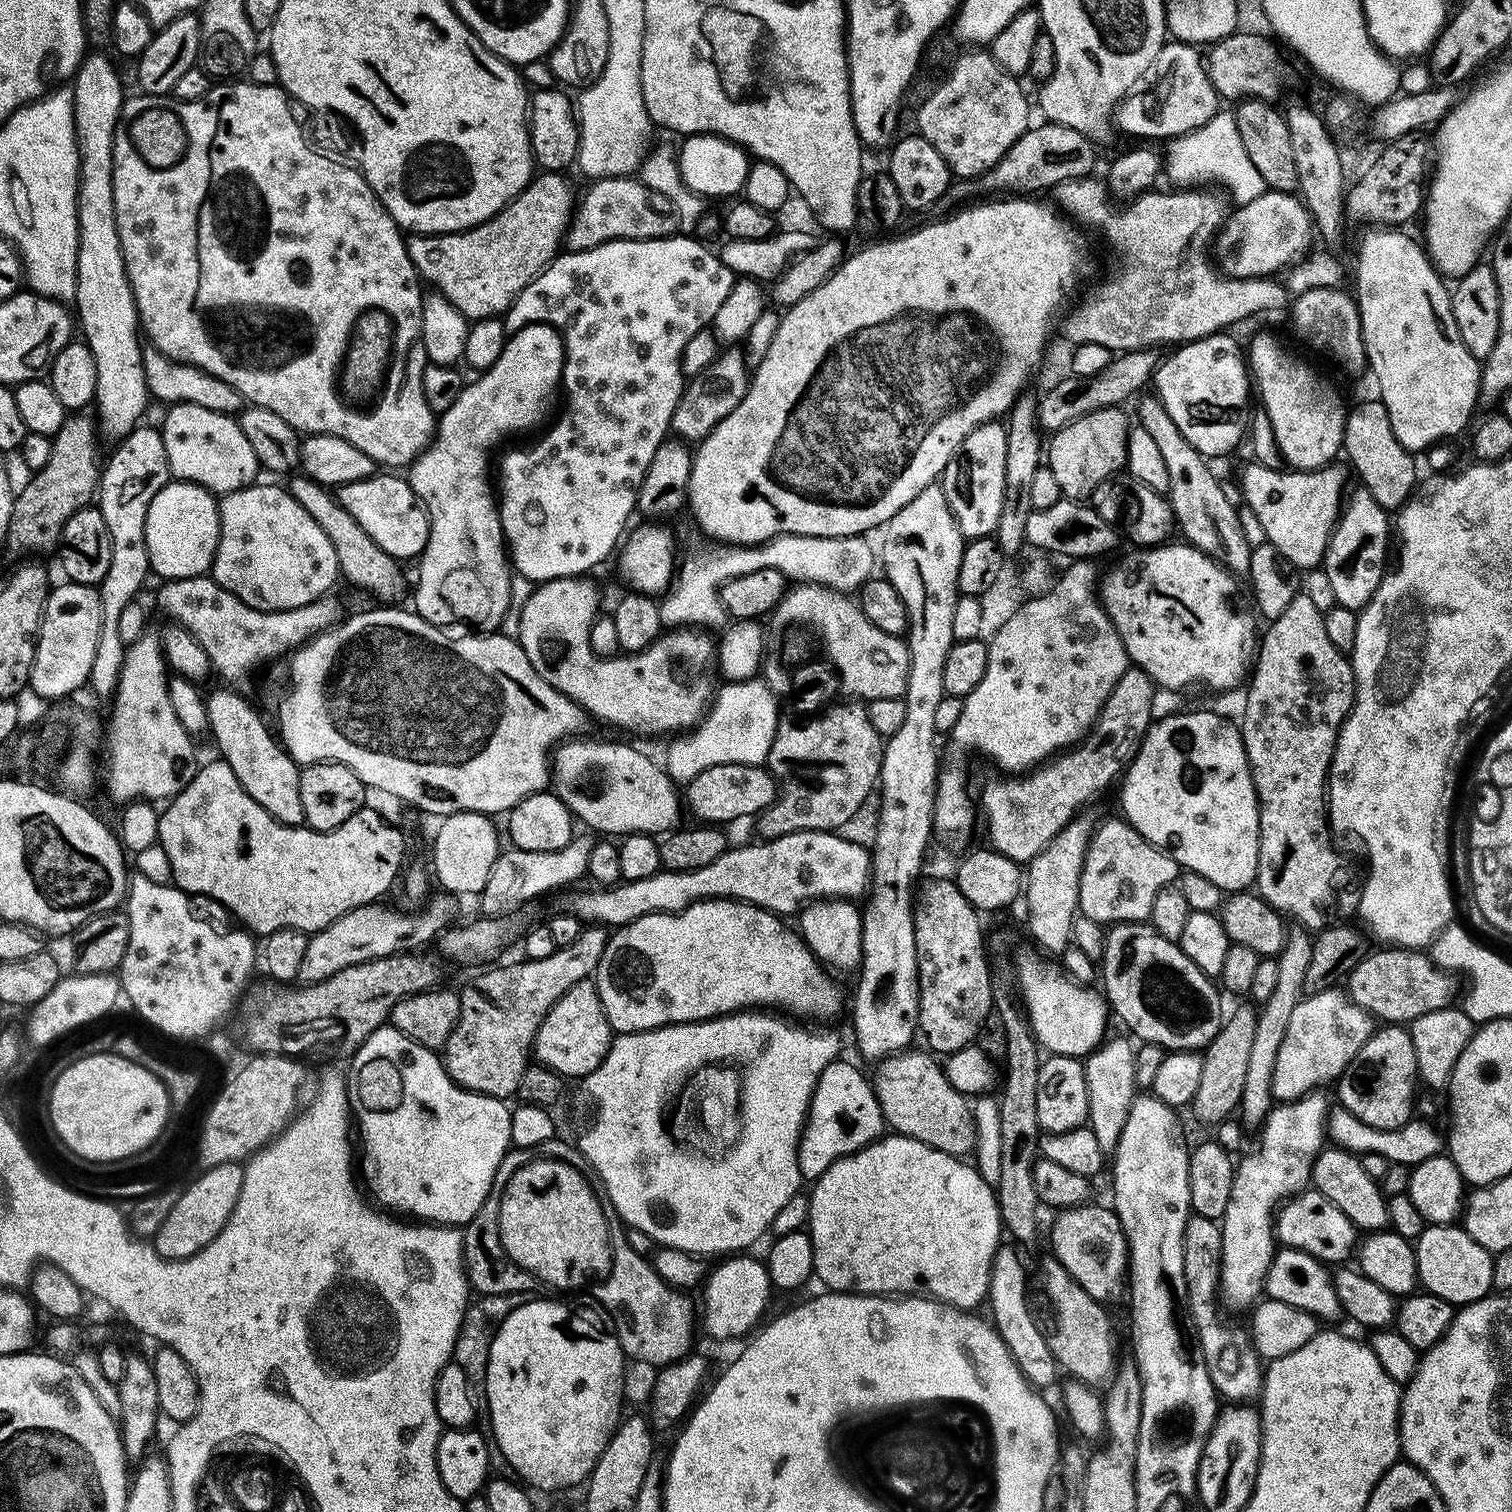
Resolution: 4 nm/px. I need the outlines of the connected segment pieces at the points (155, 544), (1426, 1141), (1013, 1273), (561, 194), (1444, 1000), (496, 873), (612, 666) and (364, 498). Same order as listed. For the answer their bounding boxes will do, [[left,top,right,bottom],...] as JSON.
[[144,482,220,581],[1326,1106,1443,1167],[986,1246,1054,1374],[411,171,574,321],[1347,946,1460,1024],[479,835,595,918],[518,576,718,736],[334,474,428,562]]

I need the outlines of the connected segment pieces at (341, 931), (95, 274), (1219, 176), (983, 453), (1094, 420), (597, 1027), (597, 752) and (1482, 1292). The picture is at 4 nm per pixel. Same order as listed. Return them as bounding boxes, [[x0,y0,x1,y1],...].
[[299,894,453,984],[71,54,150,442],[1162,110,1267,205],[944,420,1006,539],[1046,407,1130,501],[534,978,614,1078],[550,738,682,838],[1414,1225,1493,1306]]

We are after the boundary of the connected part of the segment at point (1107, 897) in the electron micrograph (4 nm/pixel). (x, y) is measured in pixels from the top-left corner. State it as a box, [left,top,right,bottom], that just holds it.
[1079,818,1181,926]

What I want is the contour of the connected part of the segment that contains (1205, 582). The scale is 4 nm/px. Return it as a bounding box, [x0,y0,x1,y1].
[1098,542,1258,692]

